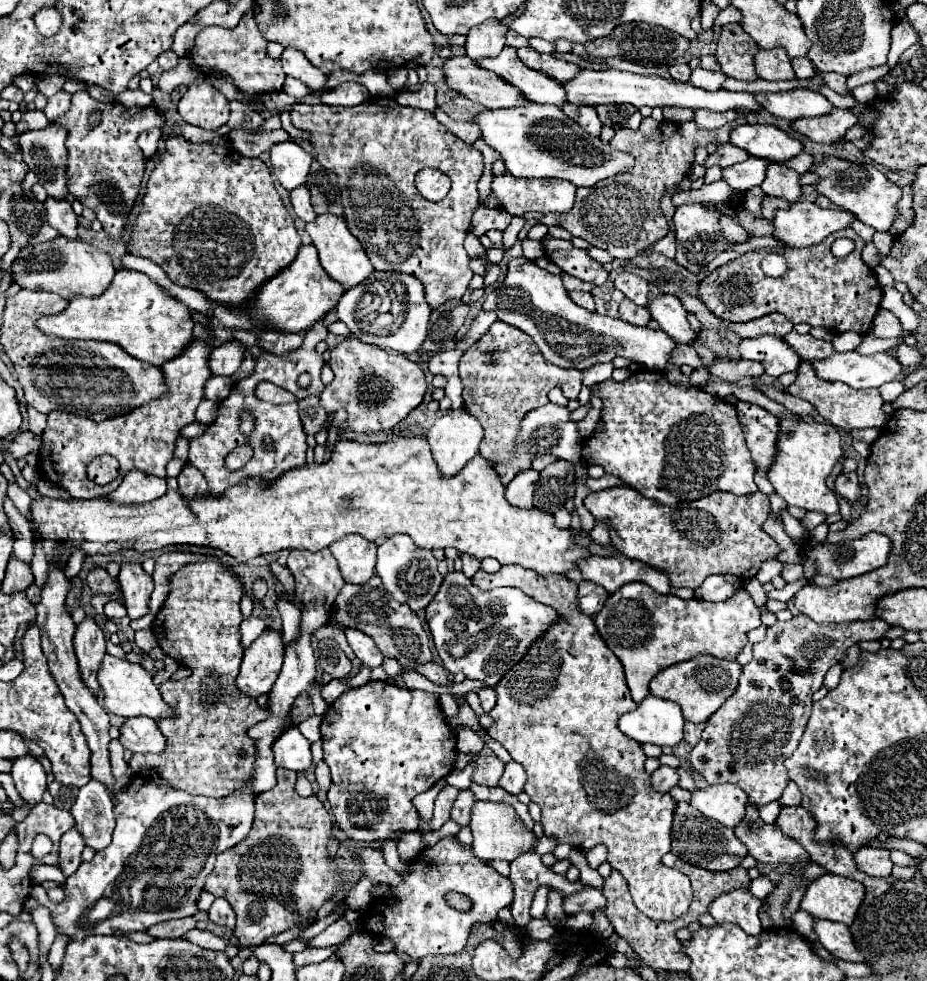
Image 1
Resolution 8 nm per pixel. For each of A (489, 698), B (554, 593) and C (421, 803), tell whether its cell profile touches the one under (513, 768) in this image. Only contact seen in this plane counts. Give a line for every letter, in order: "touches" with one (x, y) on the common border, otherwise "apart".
A: apart
B: touches (523, 769)
C: apart

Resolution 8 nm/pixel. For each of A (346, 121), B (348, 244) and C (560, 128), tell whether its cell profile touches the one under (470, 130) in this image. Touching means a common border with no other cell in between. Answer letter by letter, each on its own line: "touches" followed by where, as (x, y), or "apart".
A: touches (449, 130)
B: apart
C: touches (477, 127)

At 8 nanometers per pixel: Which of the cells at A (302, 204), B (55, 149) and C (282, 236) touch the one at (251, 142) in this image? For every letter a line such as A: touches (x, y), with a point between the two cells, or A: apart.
A: apart
B: apart
C: touches (243, 154)

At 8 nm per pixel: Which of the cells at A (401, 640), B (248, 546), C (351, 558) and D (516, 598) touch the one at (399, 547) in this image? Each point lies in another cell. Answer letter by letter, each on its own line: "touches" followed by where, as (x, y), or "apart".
A: touches (392, 595)
B: touches (412, 540)
C: touches (376, 560)
D: touches (435, 594)

